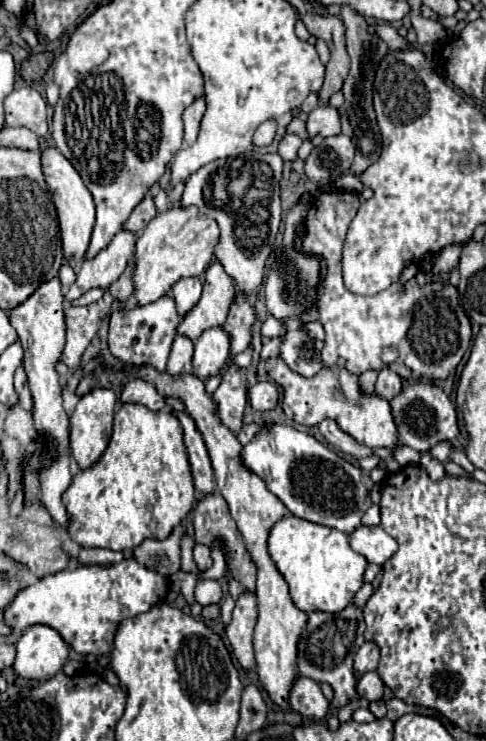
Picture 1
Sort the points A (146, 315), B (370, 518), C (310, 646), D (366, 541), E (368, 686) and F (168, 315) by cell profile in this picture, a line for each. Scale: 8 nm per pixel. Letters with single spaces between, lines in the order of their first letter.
A F
B
C
D
E

